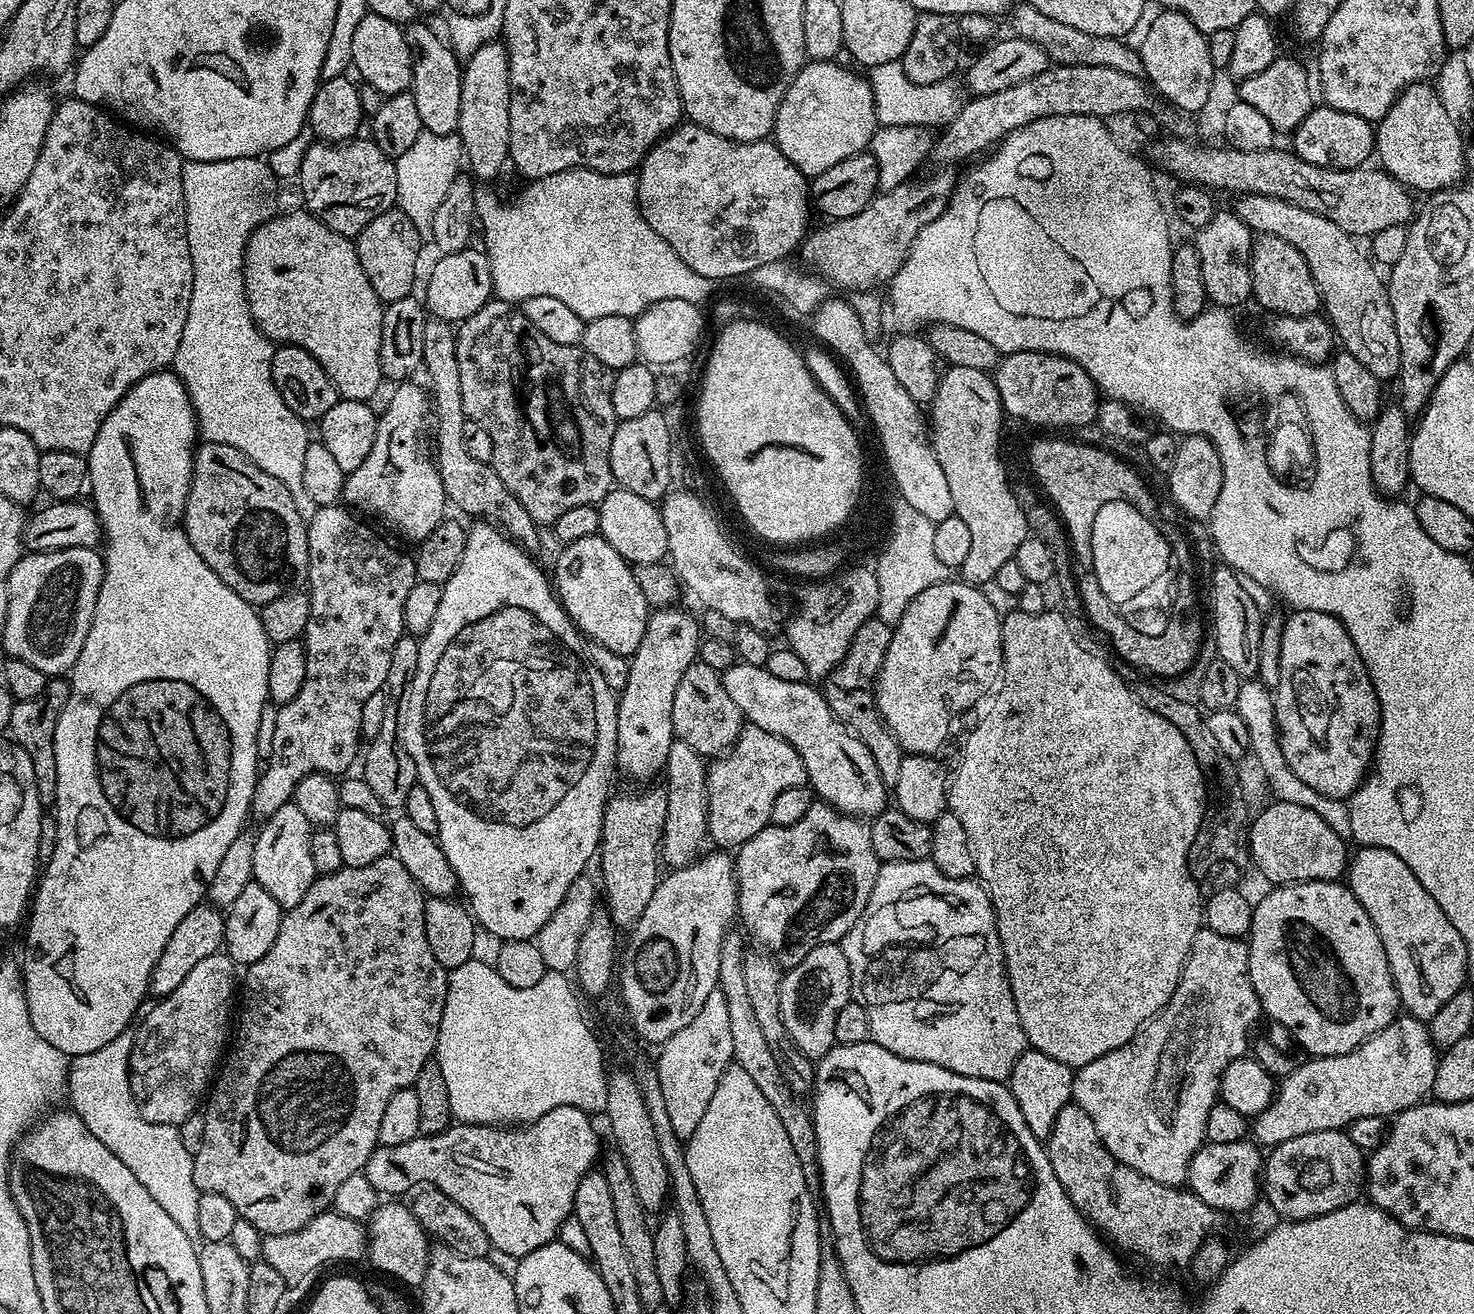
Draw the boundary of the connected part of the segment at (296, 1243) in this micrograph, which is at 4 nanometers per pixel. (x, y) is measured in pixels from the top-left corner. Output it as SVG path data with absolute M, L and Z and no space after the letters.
M334 1210L316 1216L302 1230L294 1230L290 1234L274 1234L264 1236L263 1263L274 1266L278 1274L282 1274L285 1285L300 1284L315 1268L323 1264L336 1264L339 1260L356 1260L366 1252L366 1228L361 1221L342 1218Z

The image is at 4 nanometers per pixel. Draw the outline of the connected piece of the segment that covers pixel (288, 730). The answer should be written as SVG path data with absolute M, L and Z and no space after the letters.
M335 503L317 507L315 514L307 517L306 520L308 526L308 575L306 577L306 583L308 583L308 585L306 585L306 591L308 593L308 601L310 602L310 618L306 622L306 630L302 637L302 643L306 650L306 682L302 682L302 690L298 690L298 694L294 694L294 698L290 702L281 704L276 708L274 750L266 758L265 764L268 765L266 765L265 768L263 765L262 771L259 773L256 789L252 795L252 806L250 809L251 815L253 817L257 816L257 821L260 822L271 818L274 814L274 810L278 810L282 805L291 801L294 790L298 786L298 782L302 782L302 778L306 778L315 772L322 772L326 776L336 778L341 774L347 773L349 771L347 768L350 767L355 760L357 763L358 757L362 752L362 737L360 735L360 727L362 726L362 706L366 706L366 698L370 698L370 694L381 691L381 689L387 685L390 658L394 654L394 646L398 642L398 638L405 635L402 606L406 606L406 597L410 595L410 590L416 585L418 579L416 574L416 561L409 553L407 556L406 553L399 552L394 545L387 544L370 525L363 524L359 518L361 519L355 511L349 510L339 503Z

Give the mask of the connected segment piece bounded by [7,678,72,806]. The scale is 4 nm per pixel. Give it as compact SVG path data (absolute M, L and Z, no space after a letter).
M52 678L42 694L34 698L17 700L13 703L12 713L7 731L22 750L26 750L30 762L34 766L34 782L38 786L41 805L52 806L56 803L56 783L58 782L58 766L54 762L54 730L66 702L70 698L71 683L64 678Z

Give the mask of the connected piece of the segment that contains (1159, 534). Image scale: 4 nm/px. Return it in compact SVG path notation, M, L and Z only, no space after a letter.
M1115 500L1114 502L1106 502L1106 506L1102 506L1102 510L1098 510L1098 514L1094 514L1094 530L1092 531L1092 573L1098 578L1098 586L1102 586L1102 594L1106 594L1106 598L1110 598L1110 602L1119 606L1126 602L1142 590L1144 586L1149 585L1154 578L1157 578L1163 572L1169 571L1170 561L1173 559L1172 551L1168 547L1168 540L1165 533L1159 528L1156 529L1155 523L1151 519L1143 516L1133 505L1127 504L1126 501Z

